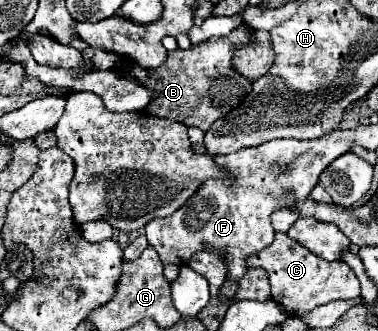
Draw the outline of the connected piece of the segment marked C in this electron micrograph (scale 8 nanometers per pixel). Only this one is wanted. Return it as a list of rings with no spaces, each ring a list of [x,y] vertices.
[[[276,233],[274,243],[252,255],[248,259],[248,267],[262,267],[268,271],[272,285],[272,299],[280,303],[288,313],[302,315],[320,305],[326,305],[336,299],[354,299],[360,297],[360,281],[354,271],[344,261],[324,261],[298,245],[286,233]]]

